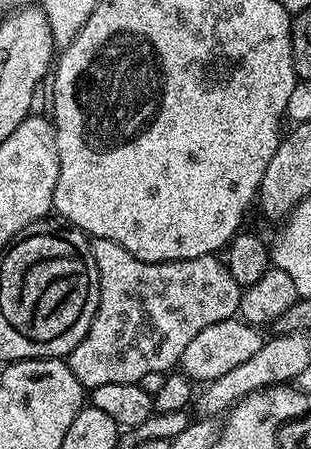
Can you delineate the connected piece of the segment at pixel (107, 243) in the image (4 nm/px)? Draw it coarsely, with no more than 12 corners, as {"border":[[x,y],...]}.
{"border":[[92,239],[84,389],[170,373],[239,311],[218,255],[150,264]]}

